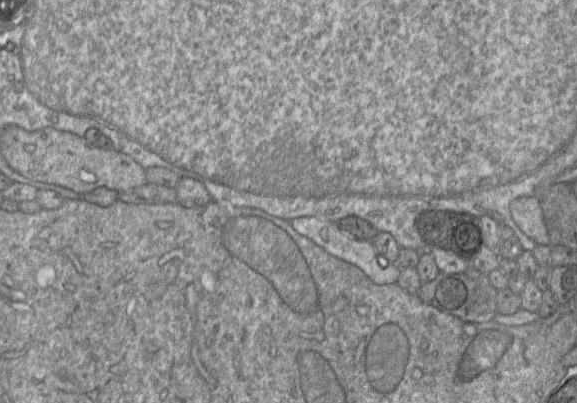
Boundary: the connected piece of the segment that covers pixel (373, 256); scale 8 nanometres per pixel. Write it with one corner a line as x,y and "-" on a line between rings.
298,217
290,220
292,227
302,236
310,239
326,252
360,268
368,278
377,285
396,283
400,267
397,263
389,263
378,254
370,241
360,241
341,231
333,222
315,217

